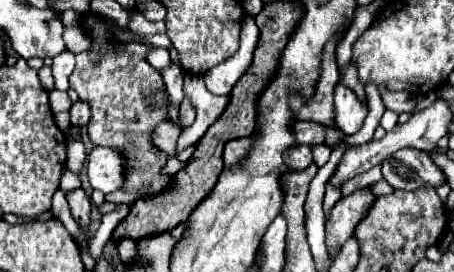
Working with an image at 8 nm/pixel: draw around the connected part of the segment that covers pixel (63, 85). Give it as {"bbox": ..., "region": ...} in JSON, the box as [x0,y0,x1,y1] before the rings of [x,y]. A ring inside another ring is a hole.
{"bbox":[52,52,74,92],"region":[[[62,52],[54,58],[52,62],[52,76],[56,82],[56,88],[66,92],[68,90],[68,76],[74,70],[74,54],[72,52]]]}

